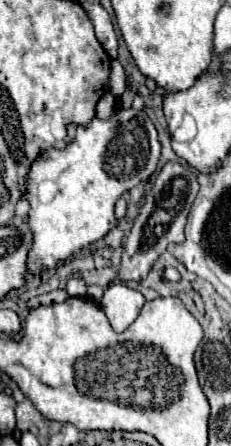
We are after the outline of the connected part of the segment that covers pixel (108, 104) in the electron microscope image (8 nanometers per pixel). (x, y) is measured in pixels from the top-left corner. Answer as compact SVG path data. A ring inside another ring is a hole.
M106 92L106 94L98 100L98 104L96 104L96 116L98 116L100 120L108 120L108 118L112 116L114 108L116 108L116 98L114 98L110 92Z

